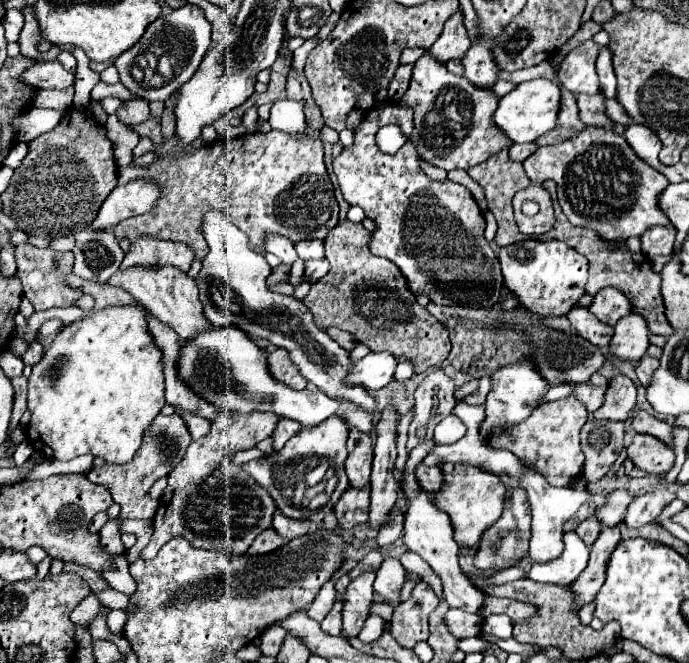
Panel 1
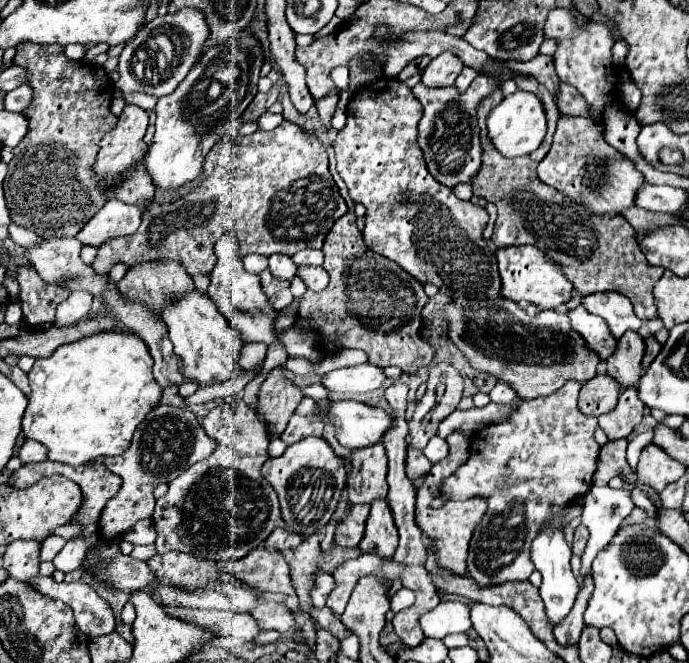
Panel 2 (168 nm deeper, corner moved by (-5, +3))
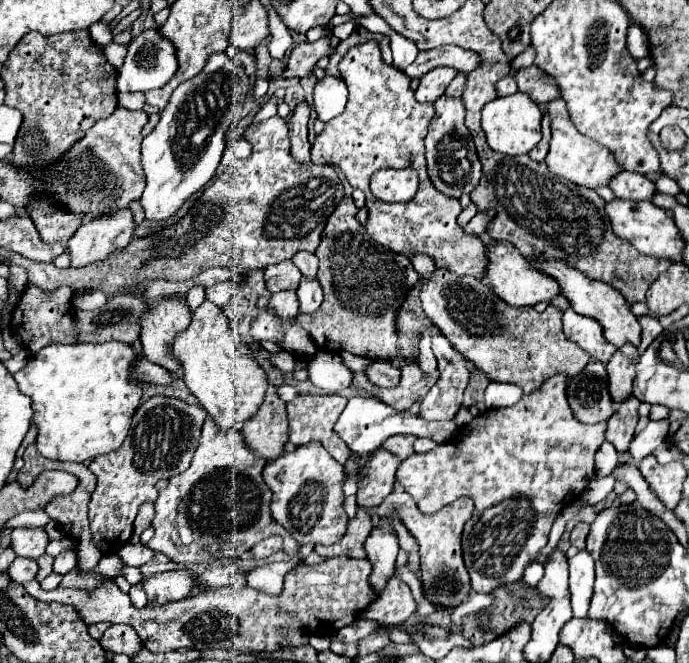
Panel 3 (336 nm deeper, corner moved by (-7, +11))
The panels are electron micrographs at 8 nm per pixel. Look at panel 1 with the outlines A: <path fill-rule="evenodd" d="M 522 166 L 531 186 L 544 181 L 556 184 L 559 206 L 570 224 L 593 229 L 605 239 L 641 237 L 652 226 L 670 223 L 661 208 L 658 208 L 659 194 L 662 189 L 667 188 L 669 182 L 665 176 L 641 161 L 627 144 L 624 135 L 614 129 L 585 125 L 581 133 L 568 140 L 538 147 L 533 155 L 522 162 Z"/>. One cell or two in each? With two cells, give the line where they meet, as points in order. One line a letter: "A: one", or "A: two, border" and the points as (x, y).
A: one

